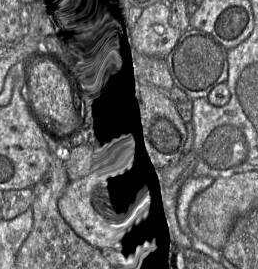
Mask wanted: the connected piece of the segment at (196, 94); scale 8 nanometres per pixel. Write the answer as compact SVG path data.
M193 28L187 29L165 58L174 86L184 91L191 101L207 98L214 87L227 81L227 52L211 35Z

